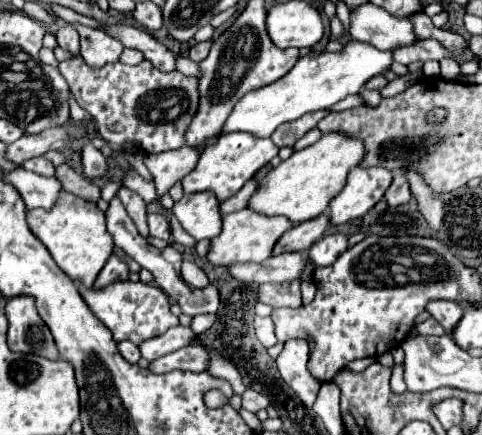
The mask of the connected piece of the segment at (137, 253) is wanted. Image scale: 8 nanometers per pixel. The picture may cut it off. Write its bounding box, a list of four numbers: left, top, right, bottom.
[105,196,220,315]

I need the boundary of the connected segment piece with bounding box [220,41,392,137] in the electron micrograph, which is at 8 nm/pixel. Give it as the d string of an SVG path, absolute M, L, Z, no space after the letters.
M350 41L340 53L308 51L282 79L246 93L232 109L220 135L230 131L246 131L254 137L270 137L278 125L294 121L304 113L330 109L344 97L358 93L364 83L384 73L392 63L392 51L378 51L372 45Z

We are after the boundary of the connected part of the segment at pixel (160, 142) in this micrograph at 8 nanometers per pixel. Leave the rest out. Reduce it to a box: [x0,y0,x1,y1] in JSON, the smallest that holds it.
[58,57,200,153]

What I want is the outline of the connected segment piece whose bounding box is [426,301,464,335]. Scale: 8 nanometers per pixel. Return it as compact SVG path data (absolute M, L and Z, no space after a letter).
M432 301L432 303L428 303L426 311L430 311L432 317L444 327L446 335L452 335L460 317L464 315L464 311L458 303L448 303L448 301Z

